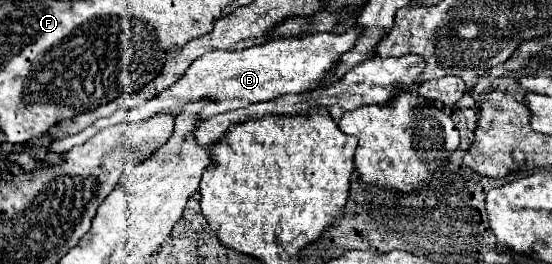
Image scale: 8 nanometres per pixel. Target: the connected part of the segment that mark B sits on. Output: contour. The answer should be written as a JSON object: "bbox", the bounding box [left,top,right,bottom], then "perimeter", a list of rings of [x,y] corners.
{"bbox":[50,27,362,153],"perimeter":[[[352,27],[352,31],[346,31],[342,35],[312,33],[312,35],[302,37],[302,39],[280,37],[280,39],[272,39],[270,43],[240,49],[240,51],[210,51],[210,53],[204,53],[204,57],[196,59],[192,63],[192,67],[188,67],[184,77],[180,77],[172,87],[168,87],[166,91],[162,91],[160,95],[156,95],[154,99],[150,99],[142,107],[138,107],[130,113],[128,111],[116,111],[114,115],[98,119],[96,123],[92,123],[90,127],[86,127],[84,131],[76,133],[72,137],[52,141],[50,151],[66,153],[76,145],[86,143],[90,137],[94,137],[100,129],[104,129],[108,125],[142,121],[142,119],[148,119],[148,117],[156,115],[164,107],[196,103],[202,97],[210,99],[210,105],[206,105],[204,111],[202,111],[202,117],[210,119],[212,115],[228,113],[232,109],[242,109],[242,107],[248,107],[250,103],[270,101],[270,99],[276,99],[276,97],[286,95],[286,93],[310,91],[312,87],[322,83],[322,77],[326,75],[326,71],[330,71],[338,63],[340,55],[354,47],[356,39],[360,37],[360,31],[362,31],[362,27]]]}

